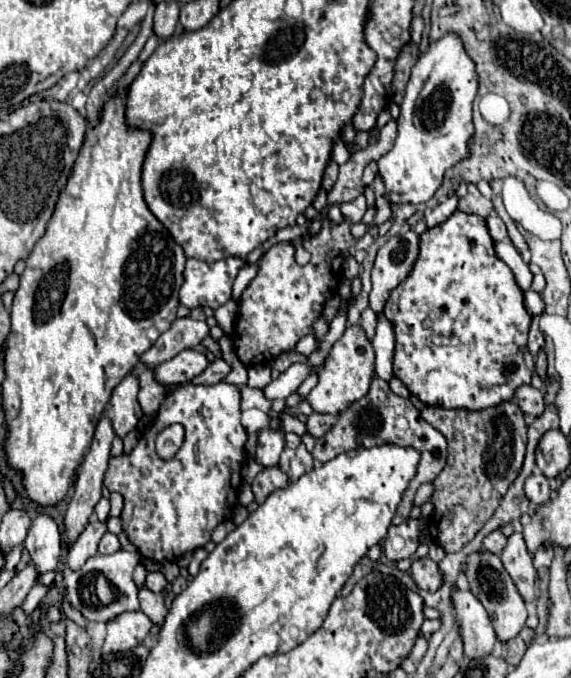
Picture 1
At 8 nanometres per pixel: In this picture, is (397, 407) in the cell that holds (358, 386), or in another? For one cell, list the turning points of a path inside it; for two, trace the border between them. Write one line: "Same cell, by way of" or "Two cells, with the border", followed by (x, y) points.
Two cells, with the border (338, 415), (343, 410), (347, 410), (353, 402), (365, 398), (369, 393), (370, 383), (376, 375)

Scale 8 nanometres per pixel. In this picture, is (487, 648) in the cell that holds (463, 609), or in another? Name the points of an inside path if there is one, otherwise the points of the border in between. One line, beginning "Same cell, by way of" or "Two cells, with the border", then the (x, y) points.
Same cell, by way of (479, 623)

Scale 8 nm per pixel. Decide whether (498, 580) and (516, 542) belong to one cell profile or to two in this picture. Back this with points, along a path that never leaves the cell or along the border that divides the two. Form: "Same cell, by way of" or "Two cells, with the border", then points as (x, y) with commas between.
Two cells, with the border (500, 555), (506, 573), (510, 574), (514, 585), (517, 586), (518, 593), (521, 594), (523, 600), (528, 605)

